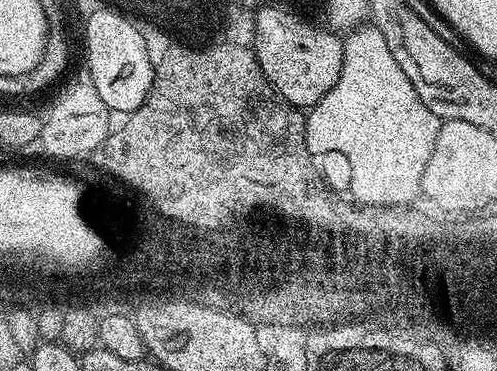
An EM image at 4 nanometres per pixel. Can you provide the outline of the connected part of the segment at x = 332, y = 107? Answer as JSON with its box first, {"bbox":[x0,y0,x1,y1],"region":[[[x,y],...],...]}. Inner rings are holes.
{"bbox":[305,27,441,202],"region":[[[363,27],[345,37],[341,75],[331,90],[316,105],[310,106],[305,120],[307,149],[310,152],[317,149],[347,149],[347,157],[351,157],[351,169],[355,169],[351,184],[358,189],[375,185],[371,195],[376,202],[391,197],[393,189],[407,186],[415,180],[421,181],[441,124],[439,117],[425,107],[409,76],[401,71],[397,60],[393,59],[381,31],[374,27]]]}

